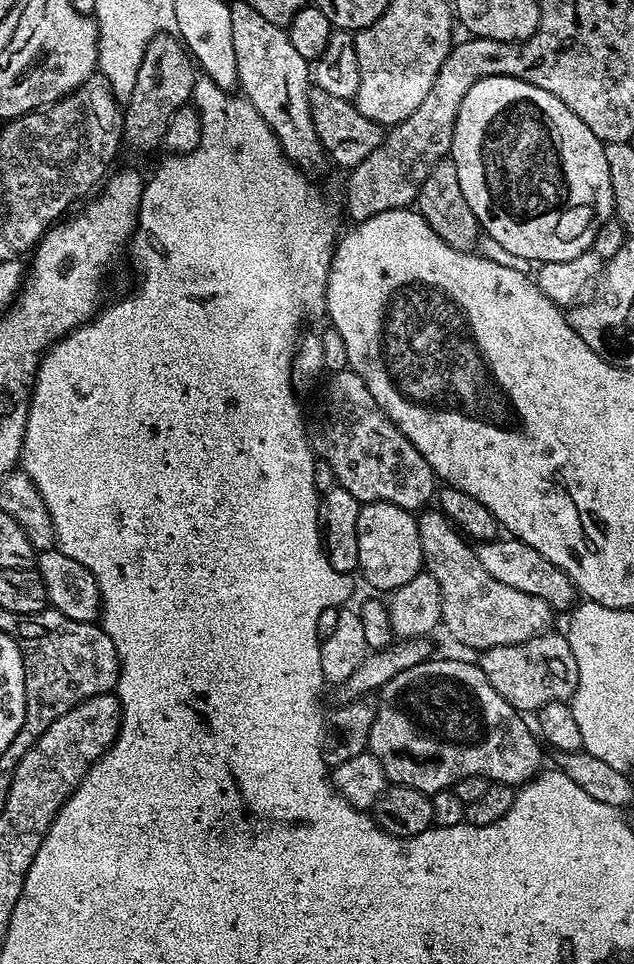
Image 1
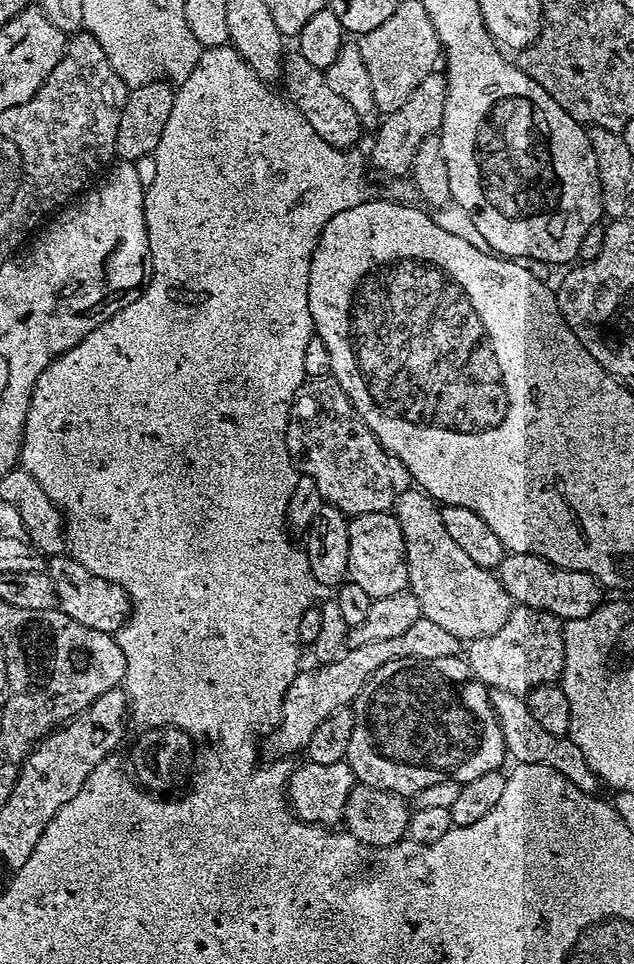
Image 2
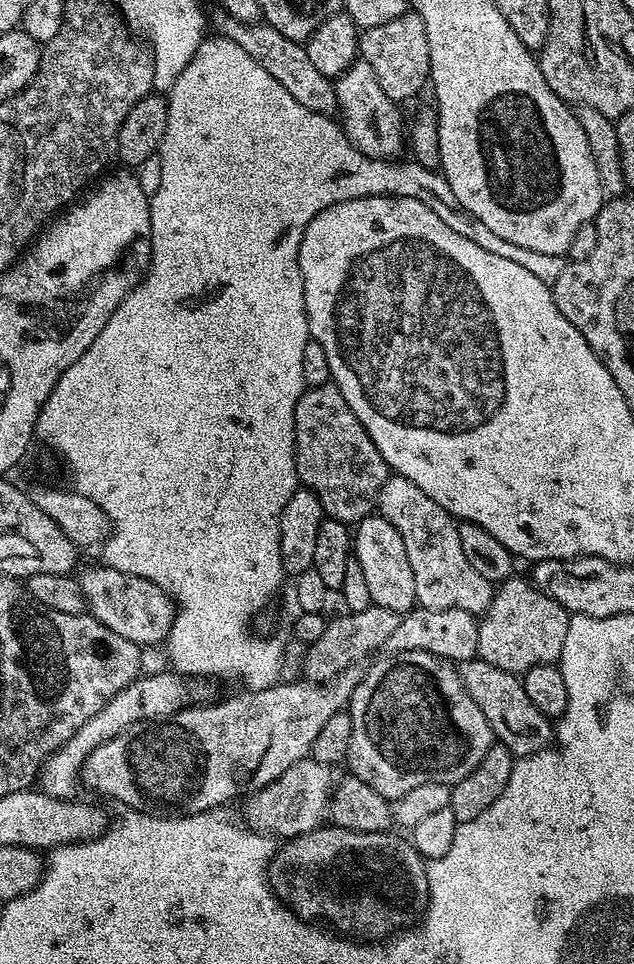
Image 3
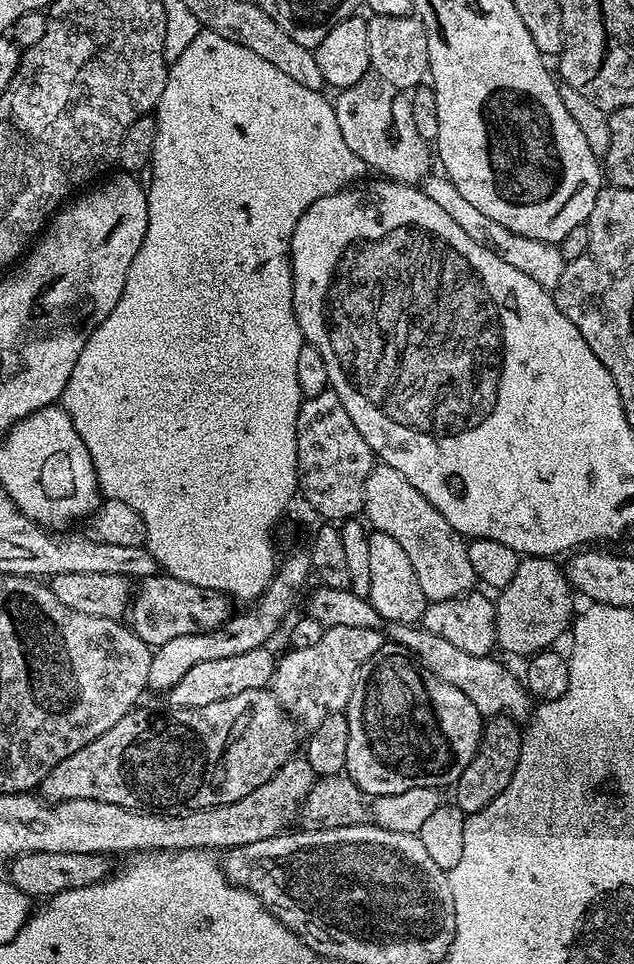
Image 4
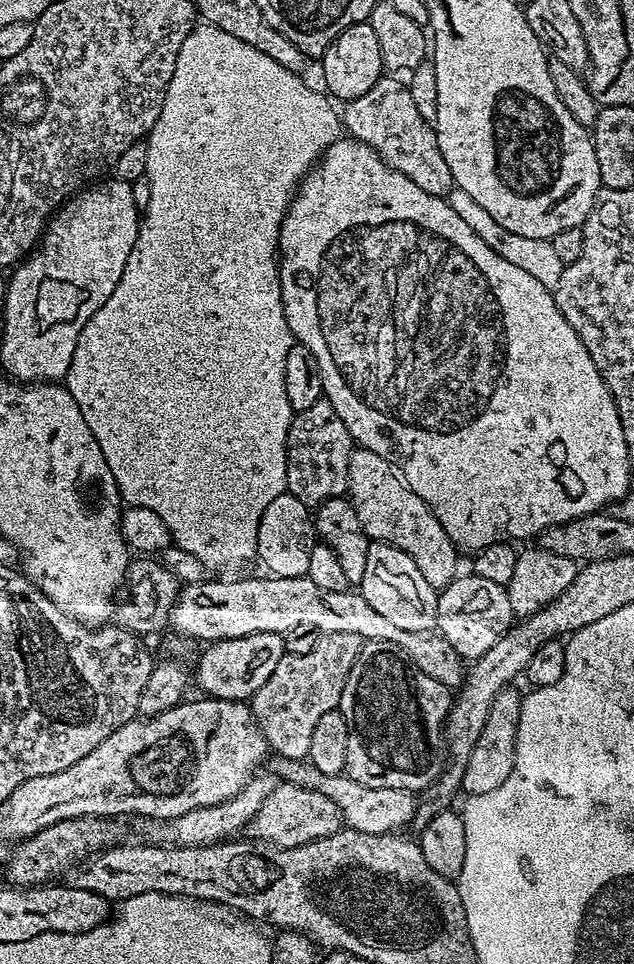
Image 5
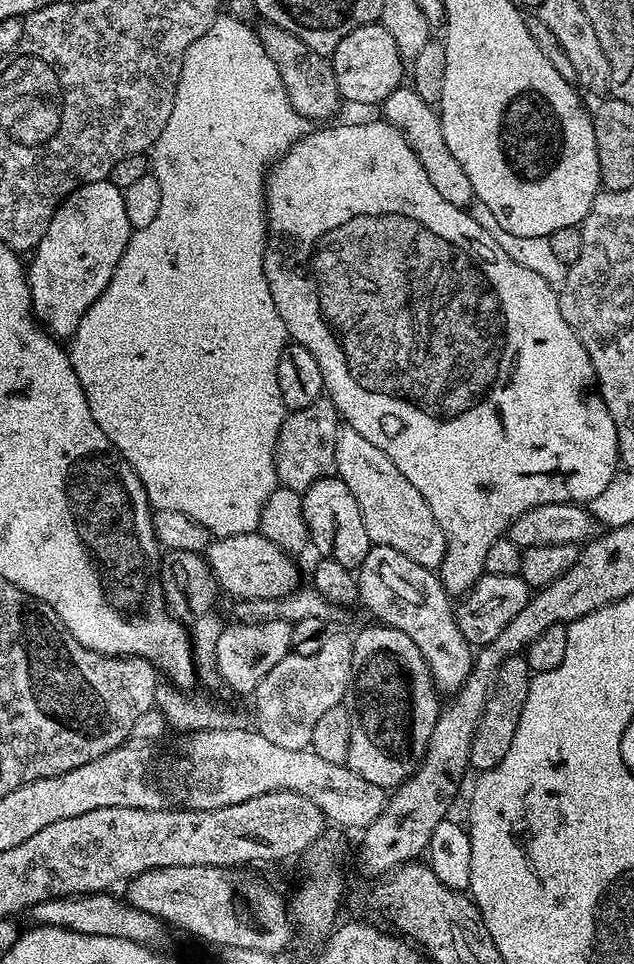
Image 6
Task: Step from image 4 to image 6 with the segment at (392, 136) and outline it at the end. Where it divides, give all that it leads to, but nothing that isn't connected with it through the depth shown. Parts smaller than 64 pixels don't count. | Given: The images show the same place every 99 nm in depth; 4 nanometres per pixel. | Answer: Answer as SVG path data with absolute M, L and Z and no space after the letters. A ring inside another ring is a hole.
M412 86L396 88L394 94L384 100L382 111L383 119L399 128L406 142L410 142L414 154L418 154L418 162L422 162L422 170L426 170L426 178L430 178L434 190L438 190L446 202L465 210L471 209L474 197L470 178L466 178L466 170L462 170L458 158L454 158L454 154L450 154L450 146L446 146L439 111L423 101Z

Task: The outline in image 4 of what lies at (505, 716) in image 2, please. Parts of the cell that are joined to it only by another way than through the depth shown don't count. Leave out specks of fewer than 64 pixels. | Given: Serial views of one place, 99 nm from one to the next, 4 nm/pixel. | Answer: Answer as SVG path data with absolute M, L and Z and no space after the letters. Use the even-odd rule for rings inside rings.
M388 622L383 625L382 632L391 643L400 645L403 651L411 654L425 672L442 678L442 682L450 682L452 688L462 690L462 694L474 702L481 717L491 718L507 713L513 720L524 722L532 715L534 700L528 695L521 677L517 673L515 676L502 661L495 660L495 655L471 656L466 654L466 650L458 650L458 646L446 642L446 638L430 634L430 630L416 624Z

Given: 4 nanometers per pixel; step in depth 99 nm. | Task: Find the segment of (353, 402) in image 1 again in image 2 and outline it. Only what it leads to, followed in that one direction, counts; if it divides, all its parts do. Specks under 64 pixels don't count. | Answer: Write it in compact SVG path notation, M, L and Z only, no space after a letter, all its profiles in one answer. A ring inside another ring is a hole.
M331 374L305 379L297 390L286 426L286 444L297 469L314 478L323 503L334 505L349 518L395 509L396 499L414 484L406 466L378 442Z

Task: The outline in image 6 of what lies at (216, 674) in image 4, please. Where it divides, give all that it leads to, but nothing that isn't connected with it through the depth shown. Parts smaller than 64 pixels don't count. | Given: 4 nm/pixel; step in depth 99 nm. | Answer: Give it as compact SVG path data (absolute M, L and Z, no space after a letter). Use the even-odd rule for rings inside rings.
M257 620L255 622L229 623L219 635L214 667L236 692L255 693L258 682L292 652L290 634L292 624L286 620Z

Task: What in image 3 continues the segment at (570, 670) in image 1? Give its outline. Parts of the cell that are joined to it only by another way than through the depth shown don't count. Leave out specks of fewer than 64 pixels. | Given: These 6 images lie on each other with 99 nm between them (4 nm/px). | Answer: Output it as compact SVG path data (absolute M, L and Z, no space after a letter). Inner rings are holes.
M514 574L492 593L490 606L479 617L479 659L506 670L522 674L539 664L556 664L562 654L562 642L566 642L567 612L554 598L540 592L531 579Z

